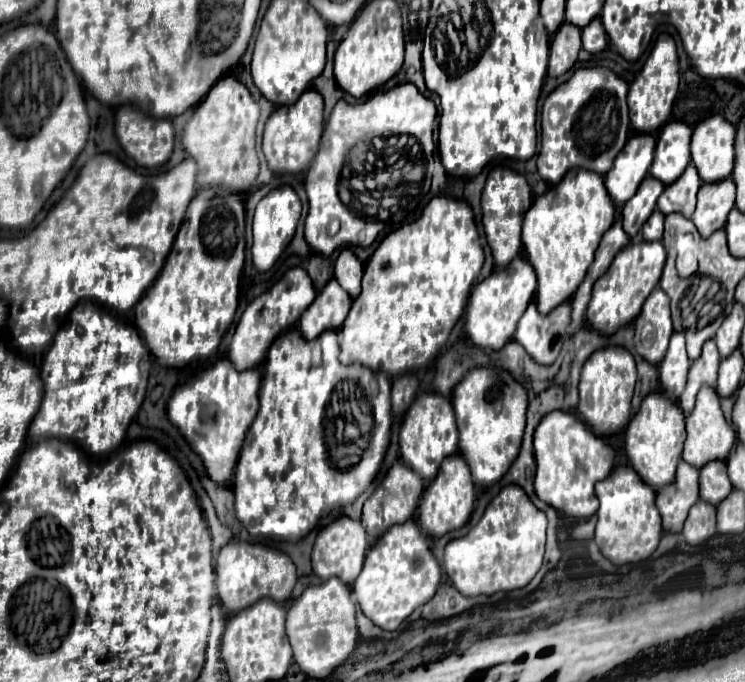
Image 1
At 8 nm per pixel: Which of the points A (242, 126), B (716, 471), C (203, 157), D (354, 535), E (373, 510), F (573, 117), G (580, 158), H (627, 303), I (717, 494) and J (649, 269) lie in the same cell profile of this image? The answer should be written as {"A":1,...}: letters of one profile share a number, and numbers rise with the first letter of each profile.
{"A":1,"B":2,"C":1,"D":3,"E":4,"F":5,"G":5,"H":6,"I":2,"J":6}

